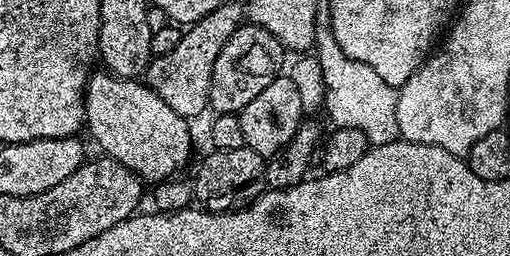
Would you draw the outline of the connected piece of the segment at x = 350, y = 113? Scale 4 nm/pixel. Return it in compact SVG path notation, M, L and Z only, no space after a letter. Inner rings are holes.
M329 29L318 30L315 56L322 67L323 81L326 84L323 111L324 114L329 114L329 119L333 122L332 126L334 128L349 126L351 129L359 129L370 145L394 143L399 137L399 121L395 117L398 88L387 85L387 81L383 81L383 77L379 77L379 73L375 73L375 69L371 69L371 65L363 65L363 61L348 59L343 53L343 49L339 49L333 32ZM333 79L349 79L349 87L345 83L333 83Z

